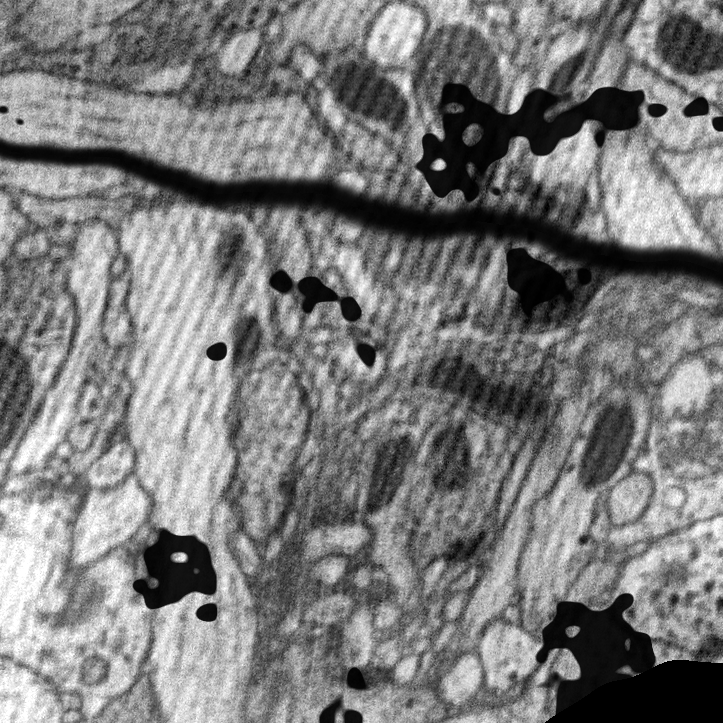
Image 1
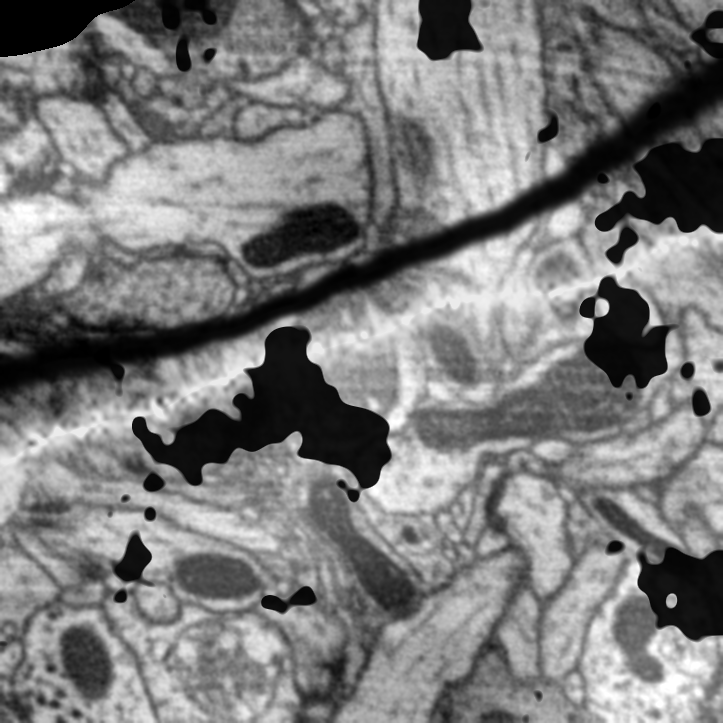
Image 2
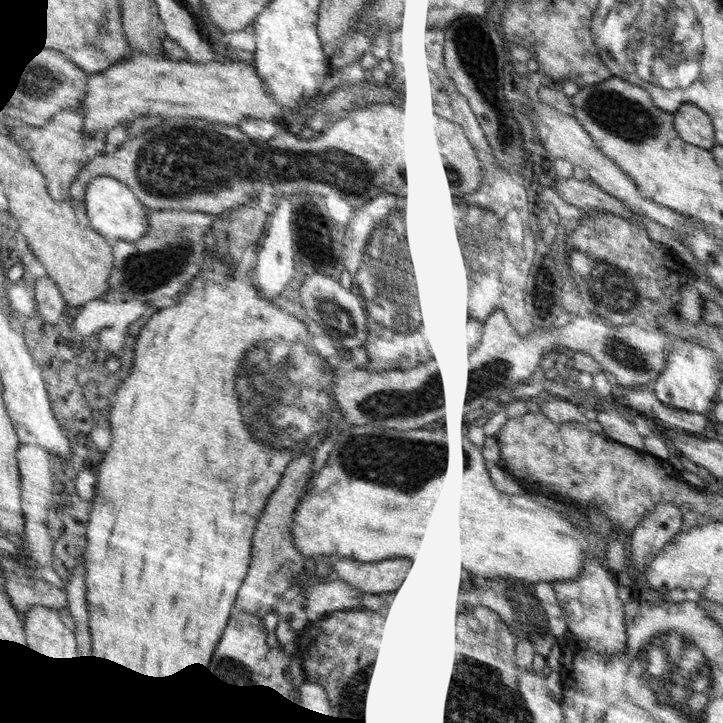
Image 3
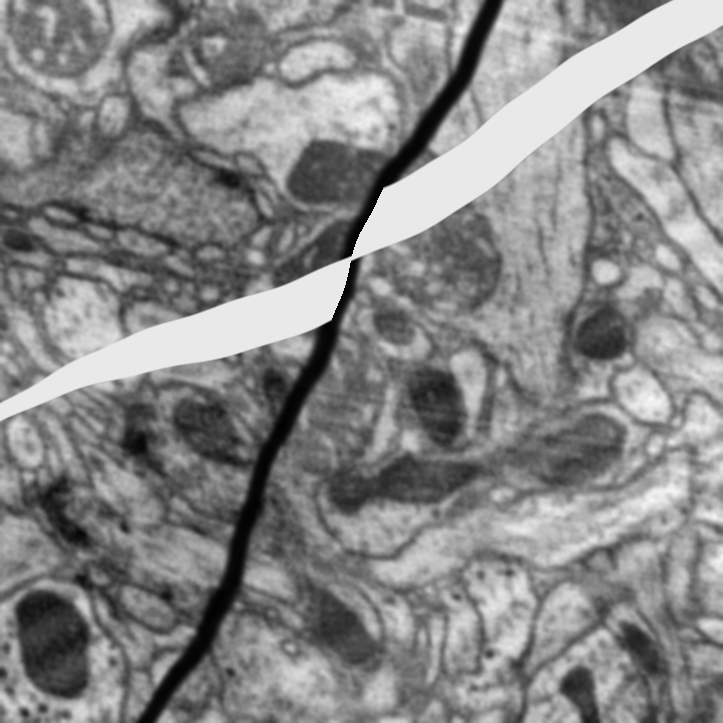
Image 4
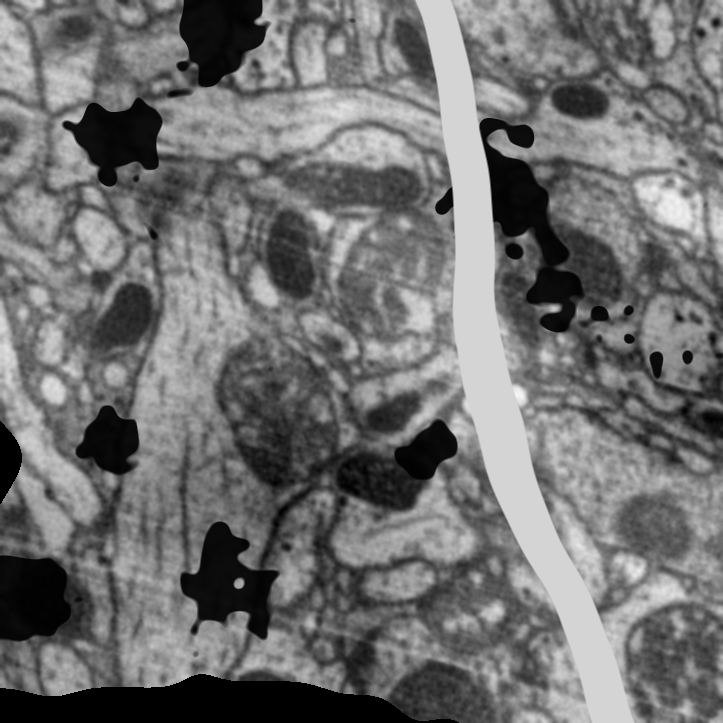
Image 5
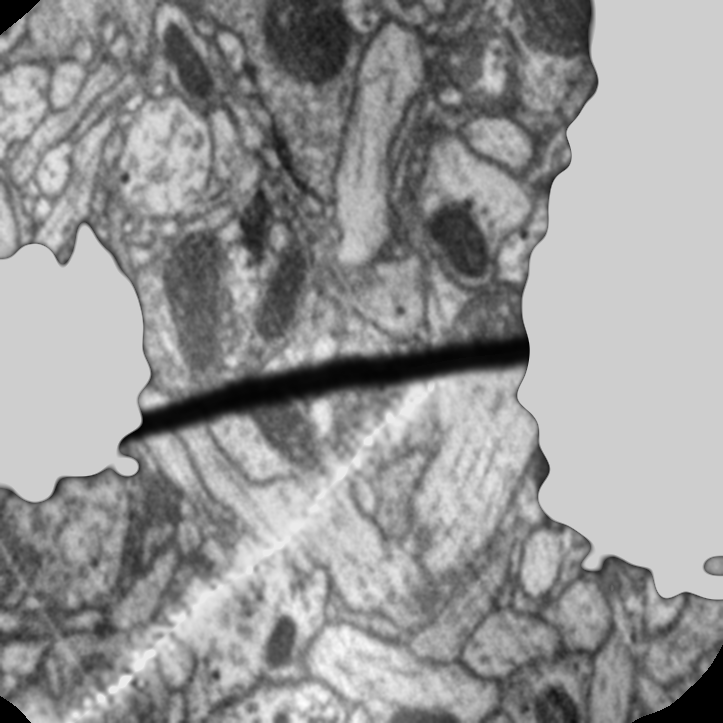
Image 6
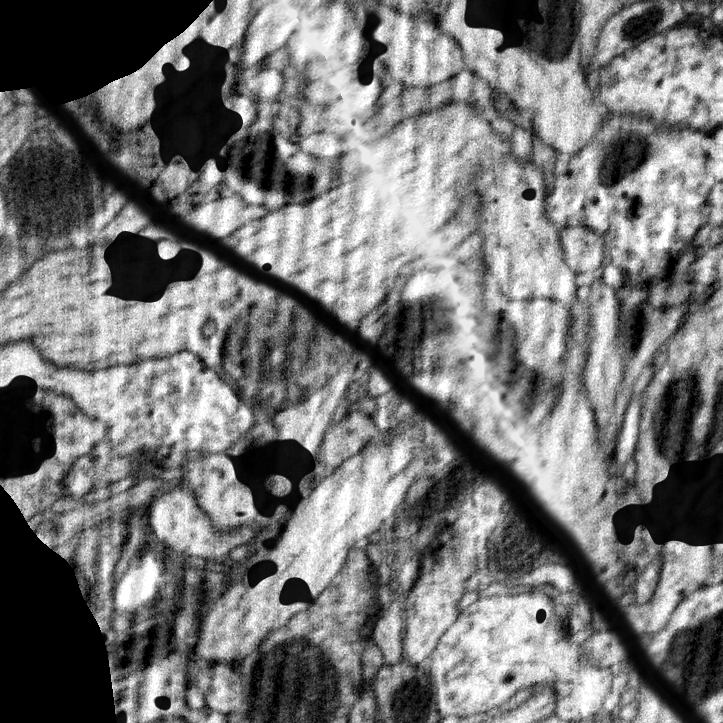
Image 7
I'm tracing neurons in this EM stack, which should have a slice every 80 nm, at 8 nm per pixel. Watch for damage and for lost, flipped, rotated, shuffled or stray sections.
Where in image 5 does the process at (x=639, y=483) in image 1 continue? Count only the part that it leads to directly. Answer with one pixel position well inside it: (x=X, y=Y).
(x=671, y=107)

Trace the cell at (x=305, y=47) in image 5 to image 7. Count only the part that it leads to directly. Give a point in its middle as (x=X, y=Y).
(x=584, y=252)

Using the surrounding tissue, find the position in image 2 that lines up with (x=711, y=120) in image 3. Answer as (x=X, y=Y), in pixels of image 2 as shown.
(x=144, y=612)

